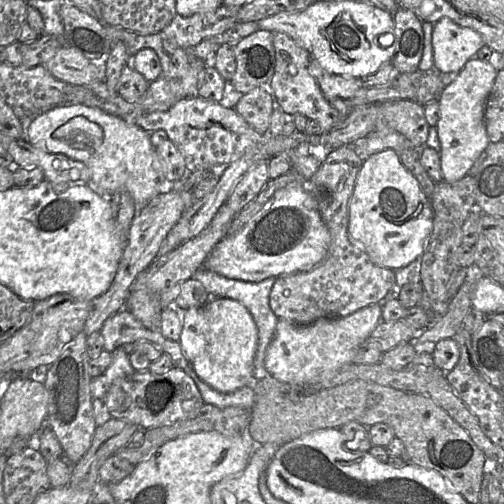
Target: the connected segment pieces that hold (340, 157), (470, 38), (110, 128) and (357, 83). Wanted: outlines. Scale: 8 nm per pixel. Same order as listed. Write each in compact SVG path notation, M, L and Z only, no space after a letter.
M345 144L331 151L318 171L306 180L330 232L330 244L326 257L311 270L276 279L270 293L270 307L278 318L308 325L320 318L344 317L392 297L390 294L396 288L394 270L374 263L348 232L348 204L362 163L351 144Z
M443 17L434 24L432 35L434 67L442 73L459 73L465 64L486 45L474 29Z
M75 104L55 106L35 117L26 127L24 139L44 152L63 154L85 164L90 172L87 185L105 199L117 191L126 190L135 204L146 204L161 193L161 185L166 180L149 133L135 123L128 123L98 108Z
M316 59L310 60L309 71L326 99L352 98L364 86L363 79L330 73Z

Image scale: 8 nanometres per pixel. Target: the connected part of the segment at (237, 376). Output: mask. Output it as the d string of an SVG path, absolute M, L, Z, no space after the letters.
M210 297L207 303L184 311L179 342L197 375L215 390L231 393L254 383L258 329L251 313L240 302Z

